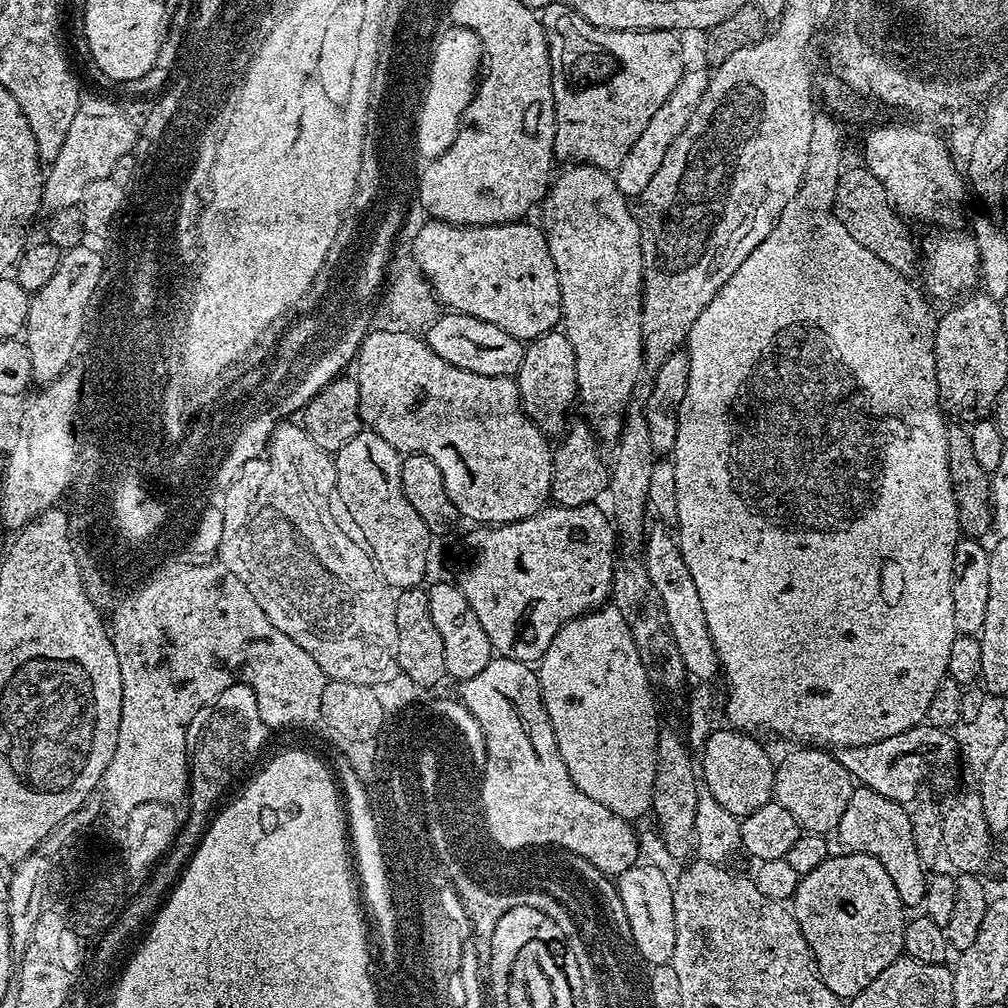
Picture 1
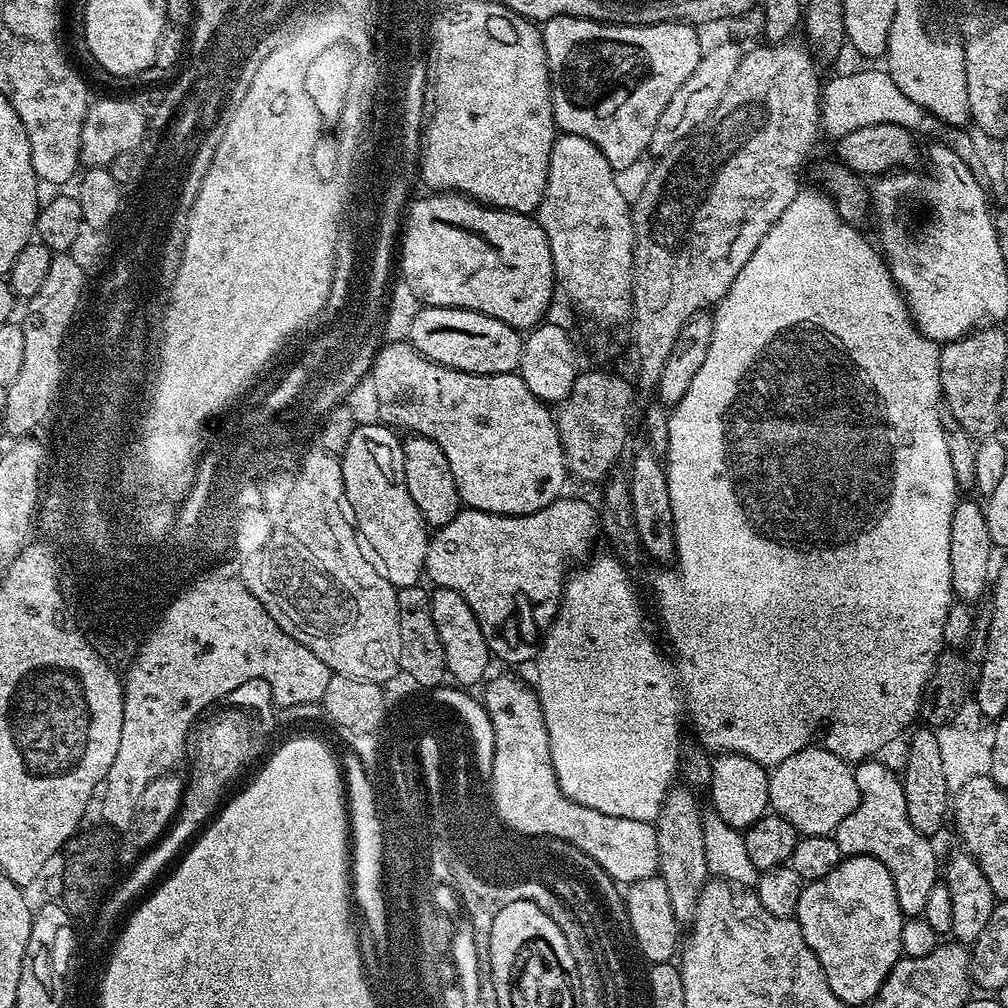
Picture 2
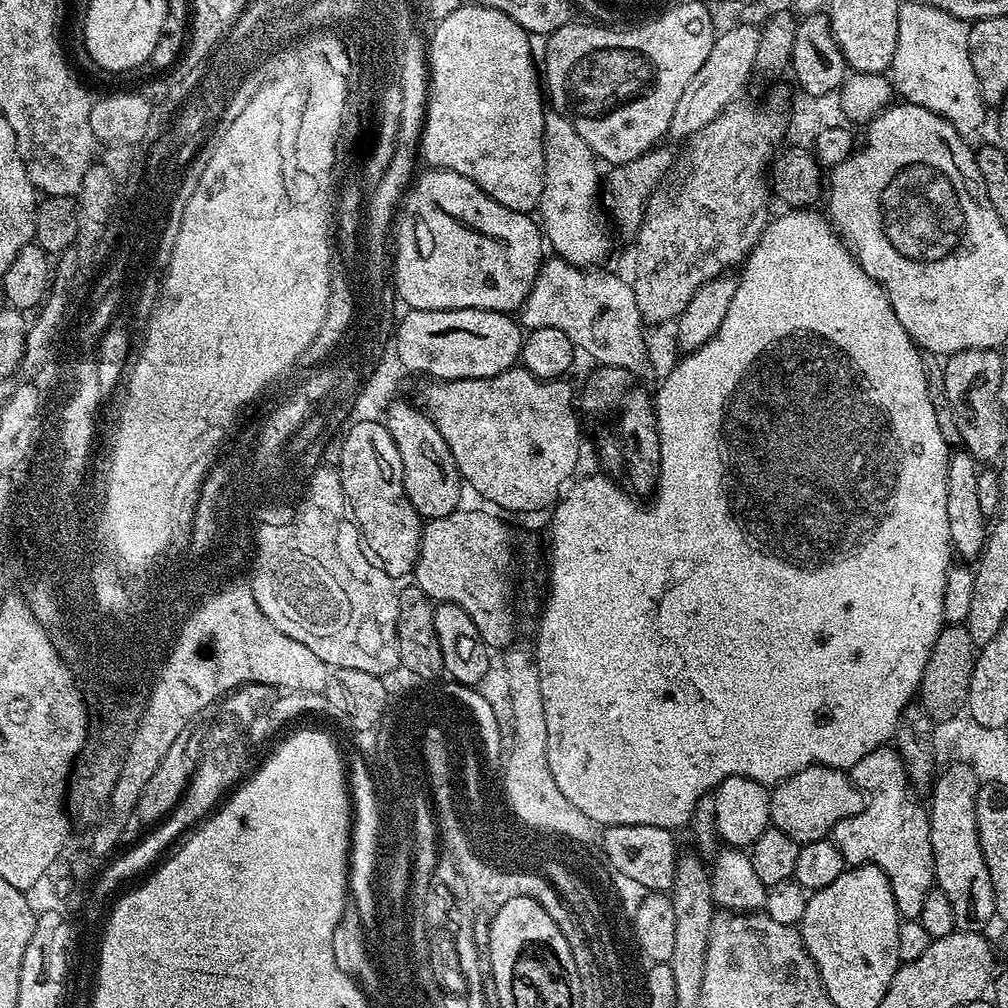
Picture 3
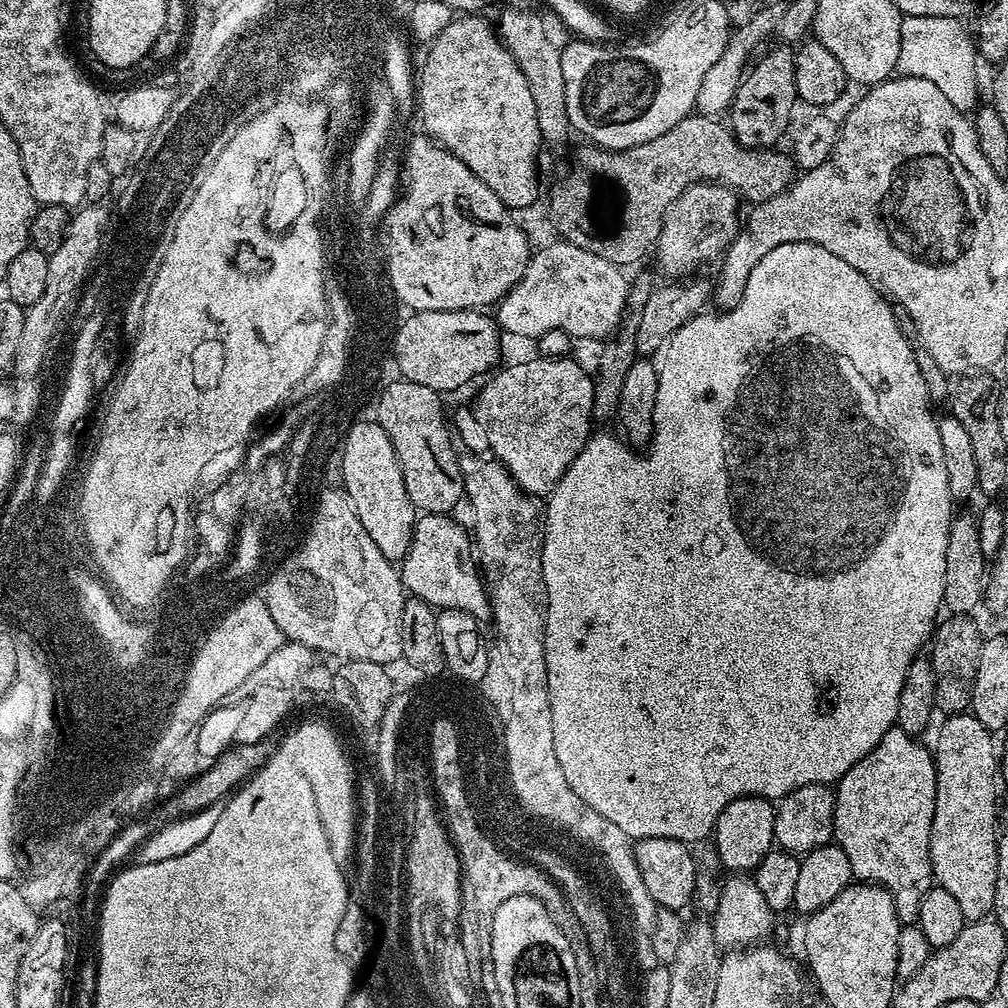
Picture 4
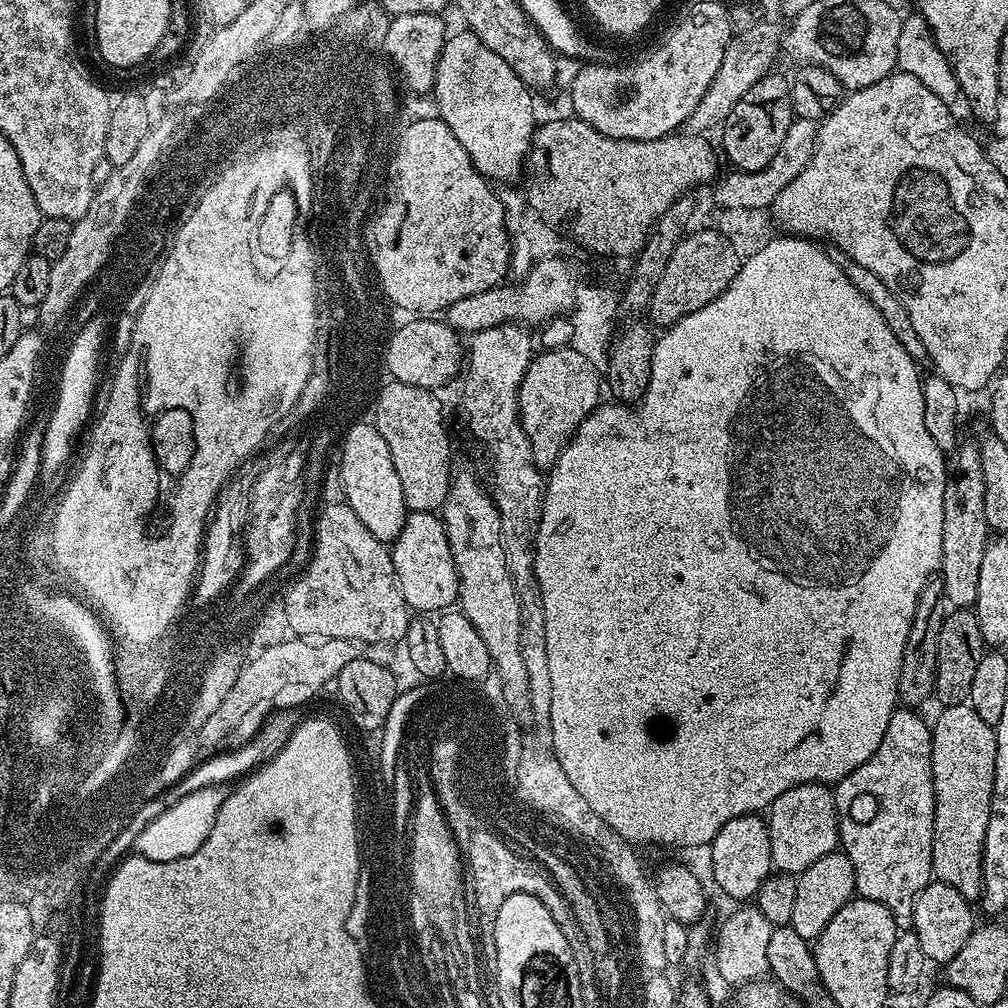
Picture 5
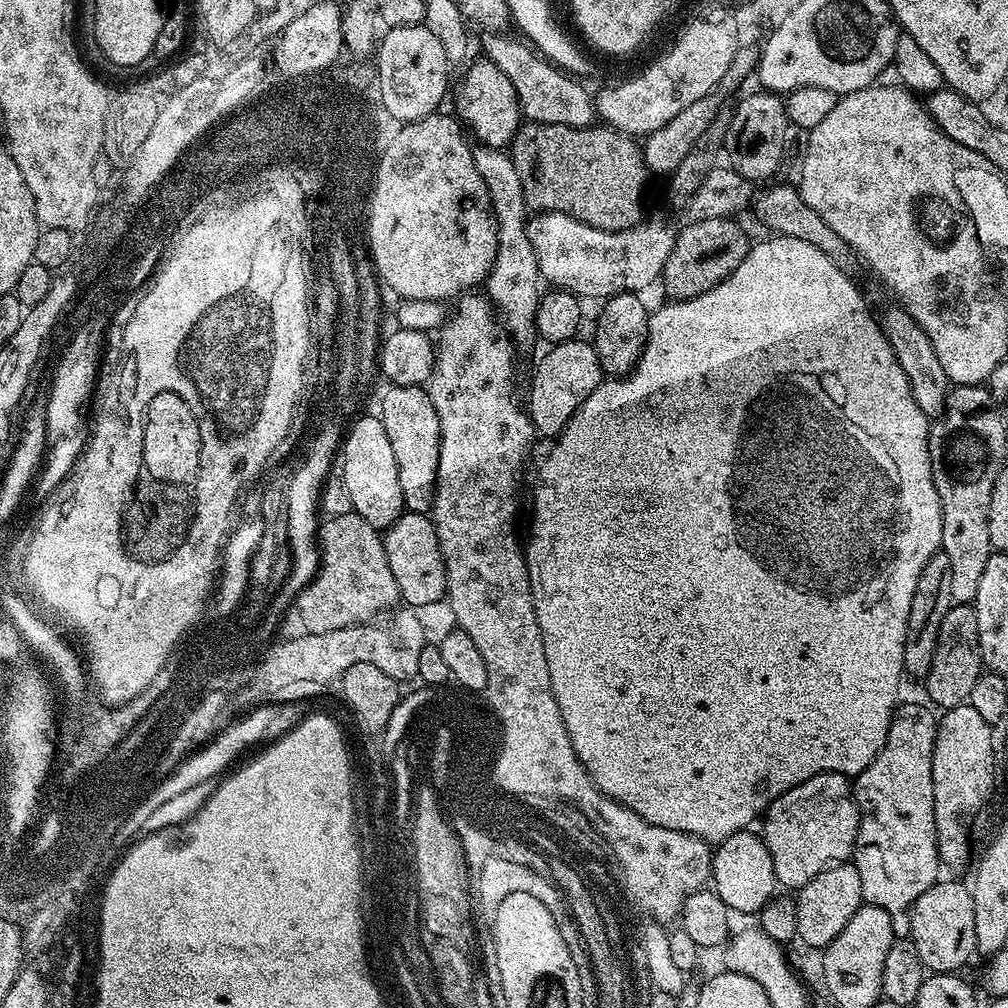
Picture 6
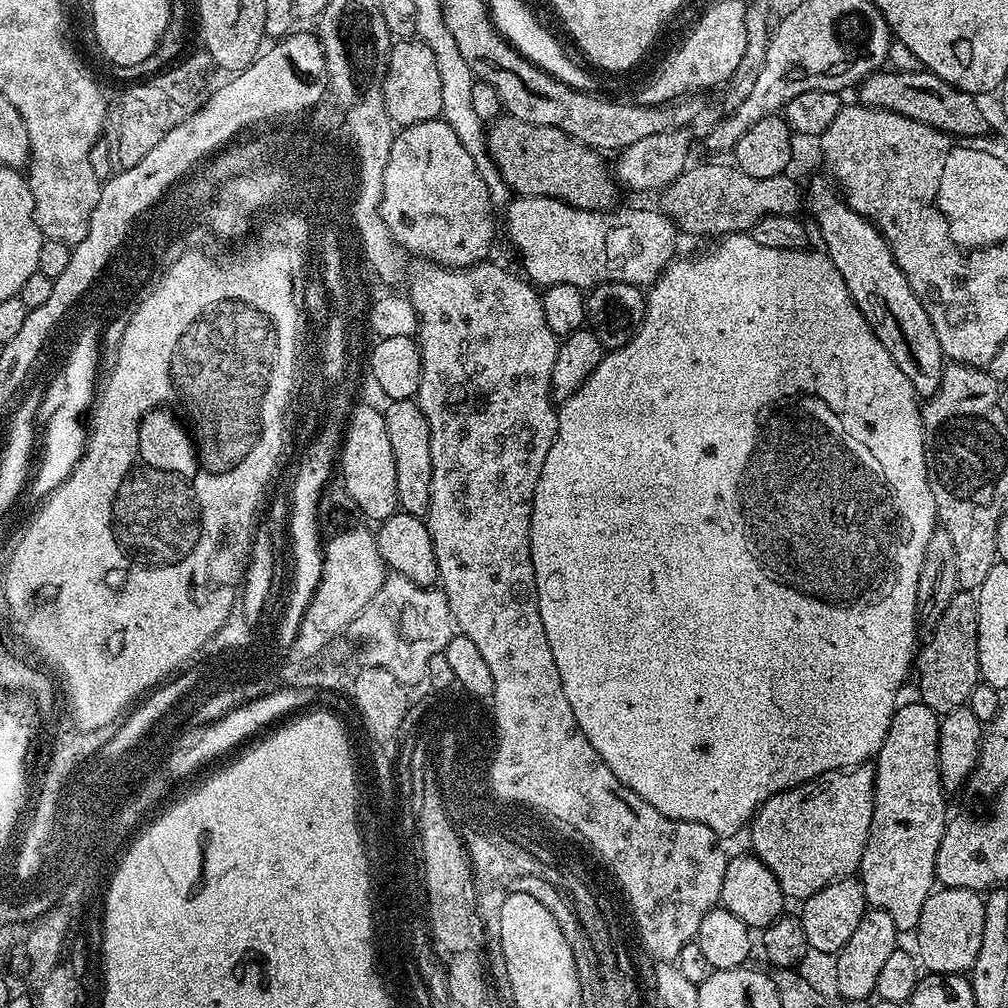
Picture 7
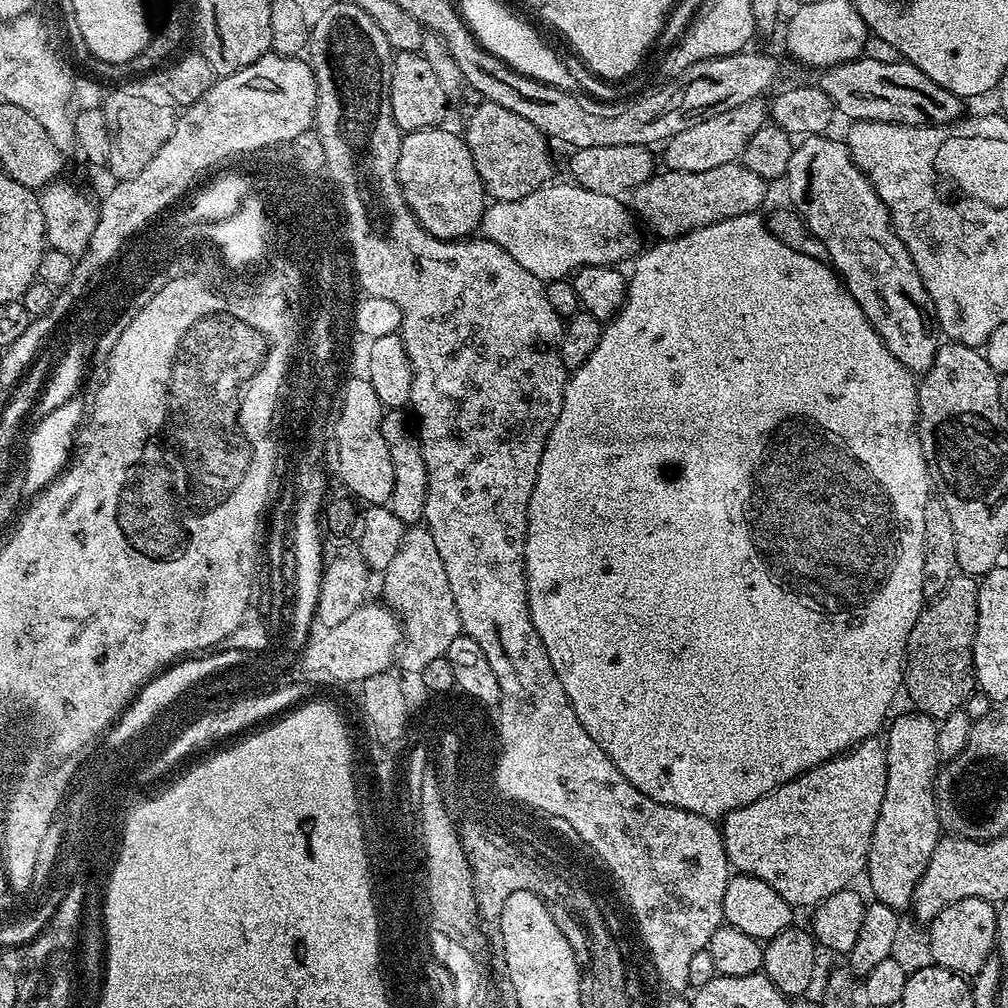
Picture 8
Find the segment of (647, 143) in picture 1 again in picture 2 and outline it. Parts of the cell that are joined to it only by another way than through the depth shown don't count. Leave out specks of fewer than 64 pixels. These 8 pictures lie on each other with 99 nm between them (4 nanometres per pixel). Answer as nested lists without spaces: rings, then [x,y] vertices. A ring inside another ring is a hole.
[[[739,43],[716,44],[712,49],[705,51],[700,57],[698,66],[694,66],[694,74],[682,82],[682,86],[675,92],[674,98],[666,102],[666,110],[662,110],[662,118],[652,131],[652,141],[648,144],[648,152],[659,158],[672,148],[682,138],[689,136],[710,114],[714,114],[714,106],[722,102],[722,94],[726,94],[726,86],[730,86],[730,78],[734,78],[734,70],[738,70],[742,48]]]

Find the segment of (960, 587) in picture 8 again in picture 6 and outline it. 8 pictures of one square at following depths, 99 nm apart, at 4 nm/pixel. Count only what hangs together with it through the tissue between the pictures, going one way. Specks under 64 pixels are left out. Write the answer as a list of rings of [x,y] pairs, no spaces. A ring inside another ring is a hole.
[[[953,603],[952,608],[946,610],[946,618],[942,618],[942,626],[938,630],[934,662],[926,677],[929,696],[927,699],[940,710],[968,703],[970,690],[974,690],[974,682],[978,682],[981,671],[982,661],[978,642],[976,609],[972,604]]]

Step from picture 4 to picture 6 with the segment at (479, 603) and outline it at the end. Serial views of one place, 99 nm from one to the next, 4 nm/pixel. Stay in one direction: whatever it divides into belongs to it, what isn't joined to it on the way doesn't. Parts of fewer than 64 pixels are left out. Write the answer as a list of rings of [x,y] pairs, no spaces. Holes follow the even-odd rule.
[[[406,510],[383,533],[382,539],[399,599],[416,610],[439,600],[441,603],[446,596],[446,566],[431,515]]]

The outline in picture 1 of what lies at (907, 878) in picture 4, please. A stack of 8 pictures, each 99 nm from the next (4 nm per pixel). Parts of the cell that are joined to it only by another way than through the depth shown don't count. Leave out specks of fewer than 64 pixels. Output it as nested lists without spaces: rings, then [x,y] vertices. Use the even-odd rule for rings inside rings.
[[[856,786],[853,787],[850,803],[846,805],[842,822],[838,822],[834,836],[840,839],[844,847],[841,849],[845,853],[861,852],[870,854],[870,858],[878,858],[886,874],[890,874],[890,882],[894,882],[894,890],[898,890],[898,898],[904,903],[905,909],[916,910],[926,898],[929,873],[918,858],[908,814],[909,809],[898,801],[882,798],[882,794],[874,794],[874,790]]]

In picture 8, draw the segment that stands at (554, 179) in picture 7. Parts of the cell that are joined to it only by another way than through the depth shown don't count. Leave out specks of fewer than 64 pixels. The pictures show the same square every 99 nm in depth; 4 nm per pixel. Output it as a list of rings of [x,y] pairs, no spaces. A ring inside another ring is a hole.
[[[489,100],[477,103],[476,106],[477,108],[468,116],[468,125],[462,128],[462,135],[470,150],[470,158],[474,158],[478,178],[482,178],[484,183],[485,193],[493,201],[517,200],[526,198],[526,194],[543,188],[545,184],[549,183],[553,179],[552,152],[548,149],[549,137],[545,136],[542,130],[538,130],[534,126],[534,122],[526,122],[526,118],[514,114],[514,110],[506,110],[506,106],[498,106]]]

